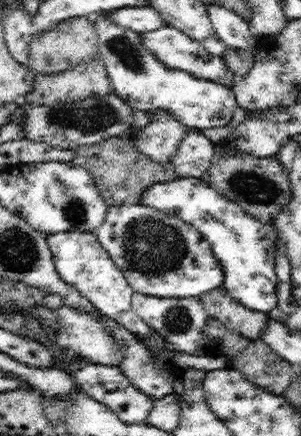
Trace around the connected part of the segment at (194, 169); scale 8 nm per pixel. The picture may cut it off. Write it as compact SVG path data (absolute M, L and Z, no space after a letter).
M189 128L171 160L178 178L201 176L211 167L215 144L200 129Z

